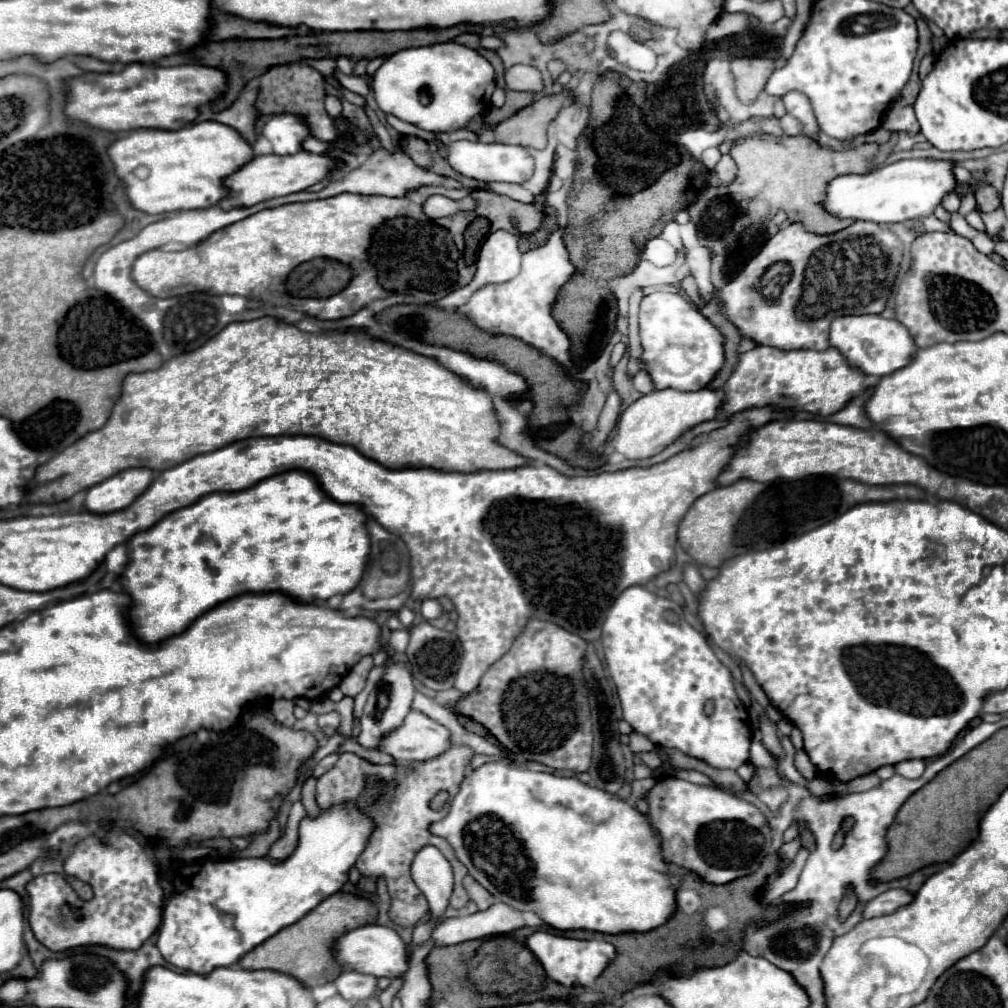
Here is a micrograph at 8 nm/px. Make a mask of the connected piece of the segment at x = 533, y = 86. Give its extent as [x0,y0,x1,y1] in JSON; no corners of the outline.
[506,65,544,91]

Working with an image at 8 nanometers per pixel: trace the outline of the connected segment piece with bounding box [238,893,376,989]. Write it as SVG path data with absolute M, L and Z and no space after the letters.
M334 893L328 899L324 899L318 907L314 907L310 913L306 913L300 921L284 927L282 931L278 931L258 947L254 947L238 961L238 965L242 969L270 969L290 975L308 989L324 985L328 981L334 981L342 973L340 965L332 959L330 943L348 929L372 923L374 917L376 917L376 909L370 901L358 899L354 895Z

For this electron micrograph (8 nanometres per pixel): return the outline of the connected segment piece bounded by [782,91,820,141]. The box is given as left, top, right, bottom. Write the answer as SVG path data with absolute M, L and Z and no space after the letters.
M790 91L782 97L784 105L786 105L786 111L796 117L800 123L802 123L802 133L810 139L818 139L818 133L820 133L820 127L816 123L816 117L814 117L814 111L810 107L810 101L804 93L798 93L798 91Z

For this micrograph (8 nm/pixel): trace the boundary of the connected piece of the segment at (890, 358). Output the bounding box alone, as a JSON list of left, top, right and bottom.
[830,315,916,375]

